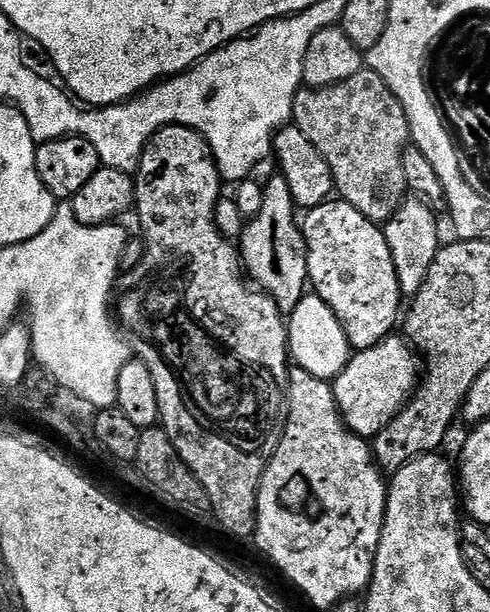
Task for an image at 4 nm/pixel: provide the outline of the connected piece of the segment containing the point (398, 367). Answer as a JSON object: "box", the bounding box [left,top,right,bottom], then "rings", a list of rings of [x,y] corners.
{"box":[332,333,417,441],"rings":[[[393,333],[384,338],[381,343],[374,343],[364,351],[356,351],[340,375],[336,376],[332,383],[332,392],[336,398],[336,407],[344,418],[345,427],[355,435],[359,435],[361,439],[372,441],[378,433],[382,433],[382,429],[386,429],[386,425],[390,425],[390,421],[394,421],[394,417],[404,408],[413,394],[417,383],[417,352],[413,350],[407,339]]]}

